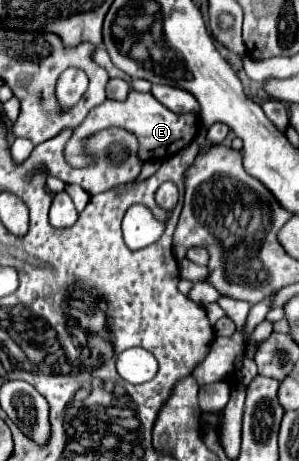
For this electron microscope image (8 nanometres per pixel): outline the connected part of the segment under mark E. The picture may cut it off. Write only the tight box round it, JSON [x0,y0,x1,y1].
[65,89,199,167]

